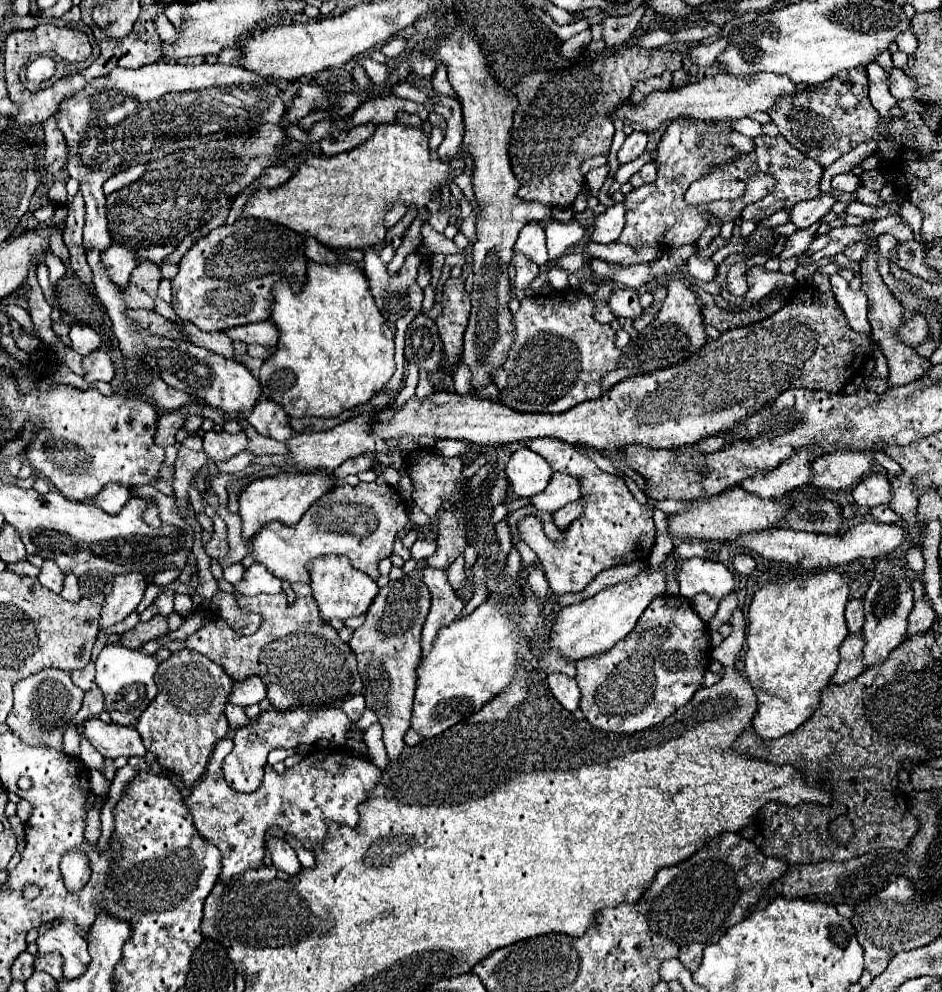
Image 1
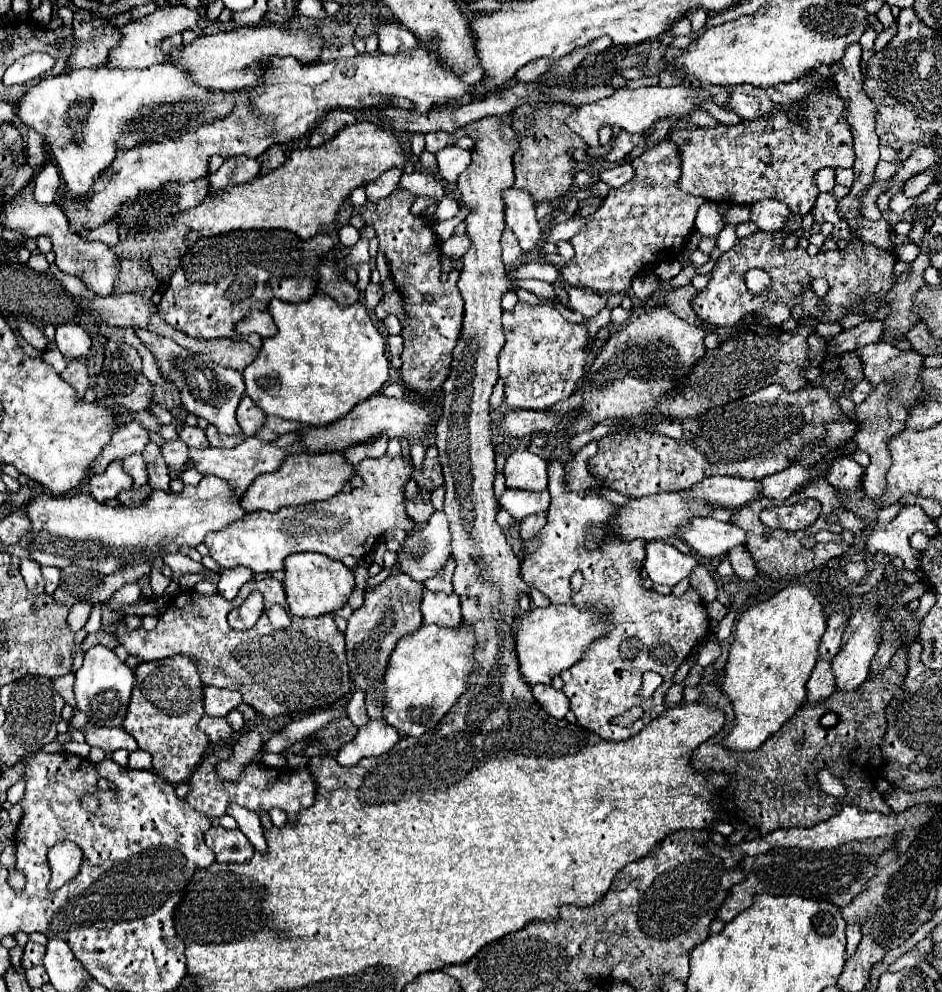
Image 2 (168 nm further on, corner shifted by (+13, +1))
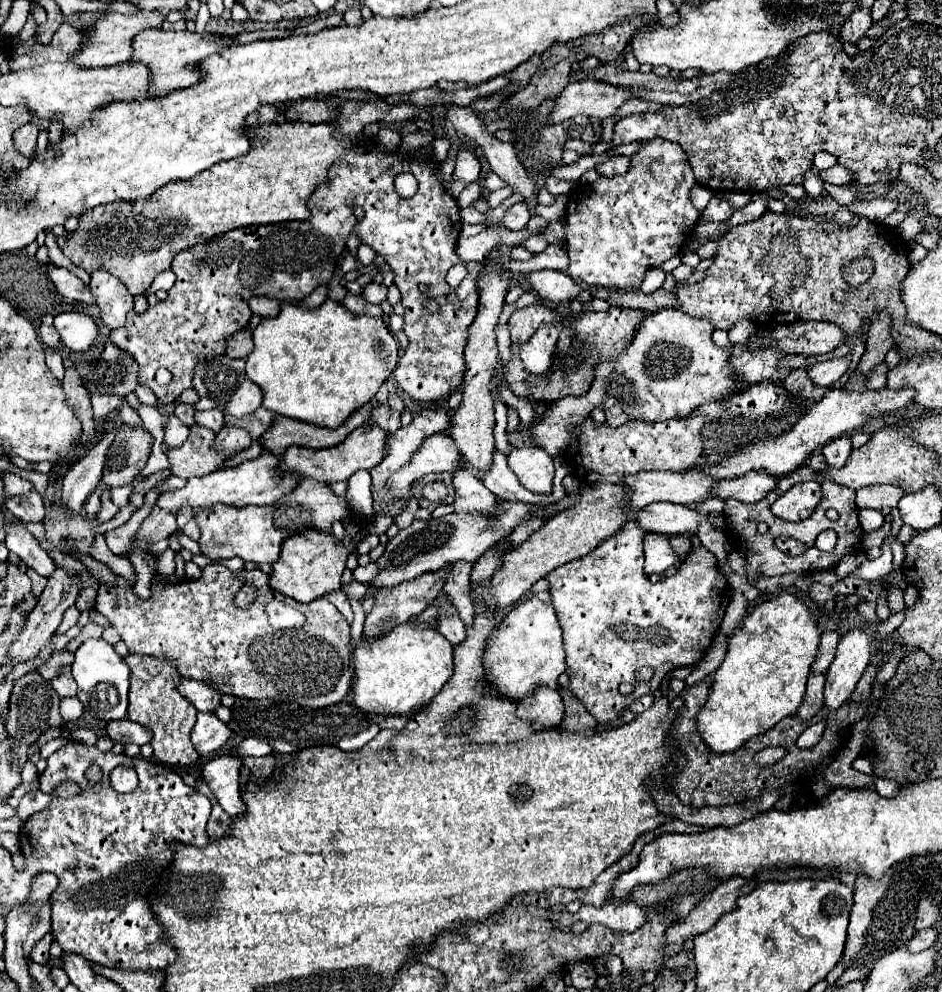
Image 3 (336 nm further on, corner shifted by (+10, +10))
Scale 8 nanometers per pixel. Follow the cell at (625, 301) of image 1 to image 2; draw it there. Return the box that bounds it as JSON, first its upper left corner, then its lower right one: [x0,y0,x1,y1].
[568,288,606,318]

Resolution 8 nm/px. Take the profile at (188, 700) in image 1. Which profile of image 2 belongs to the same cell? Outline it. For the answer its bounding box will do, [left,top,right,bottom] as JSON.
[122,656,210,784]

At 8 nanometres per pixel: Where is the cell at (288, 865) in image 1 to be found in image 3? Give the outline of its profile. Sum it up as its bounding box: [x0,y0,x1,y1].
[203,757,247,819]

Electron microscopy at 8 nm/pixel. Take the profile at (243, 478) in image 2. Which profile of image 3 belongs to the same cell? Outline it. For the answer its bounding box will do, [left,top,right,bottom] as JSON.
[167,425,227,477]

